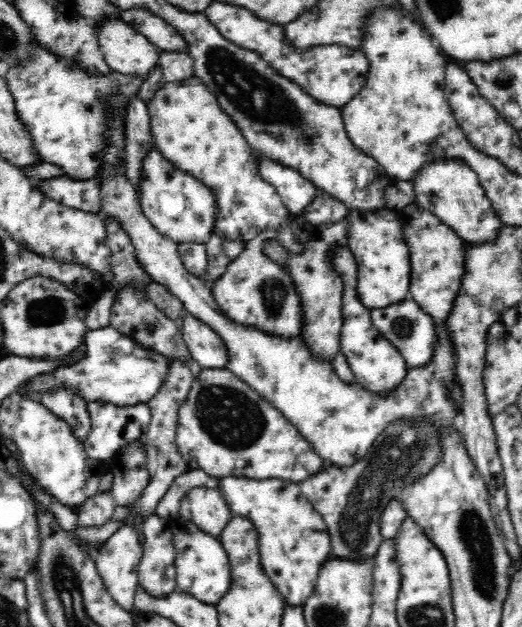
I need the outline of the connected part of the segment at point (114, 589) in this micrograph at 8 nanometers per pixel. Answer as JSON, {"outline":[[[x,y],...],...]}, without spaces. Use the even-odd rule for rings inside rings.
{"outline":[[[122,525],[100,545],[93,557],[98,574],[104,581],[106,590],[112,599],[126,611],[134,610],[135,593],[139,587],[137,567],[144,553],[143,542],[139,529]]]}

